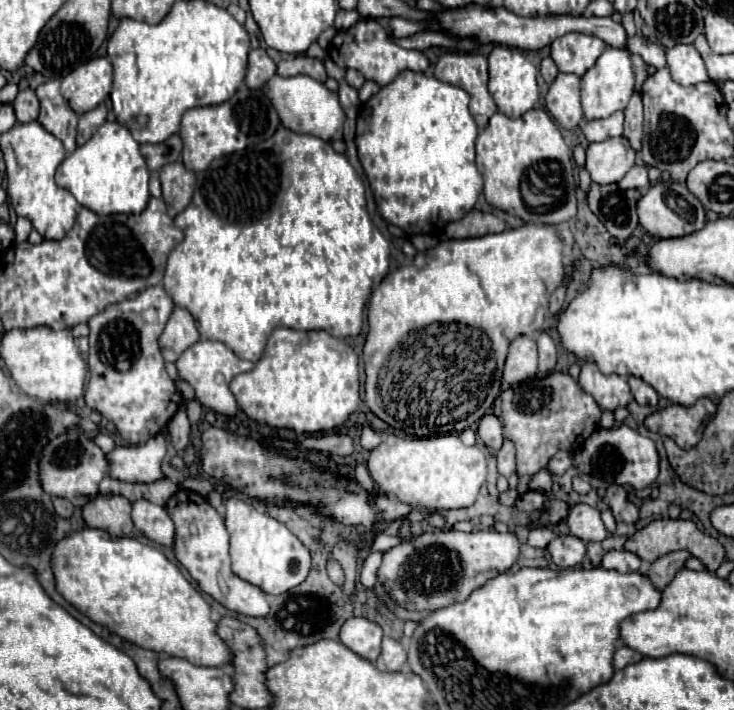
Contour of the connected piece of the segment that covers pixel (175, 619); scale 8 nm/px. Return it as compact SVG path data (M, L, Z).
M85 527L63 537L55 545L51 555L51 569L55 575L55 587L63 595L63 599L79 609L85 617L99 625L105 625L119 637L157 653L181 657L193 665L219 667L229 663L231 651L215 633L217 623L211 619L211 607L159 549L145 545L133 537L113 539L103 529Z

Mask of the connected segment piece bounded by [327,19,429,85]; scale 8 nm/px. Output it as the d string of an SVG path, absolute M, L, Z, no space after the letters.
M361 19L353 27L337 31L331 45L327 47L327 53L339 67L357 69L365 75L367 81L375 81L379 85L387 85L401 71L425 71L429 67L429 61L421 51L411 51L395 45L391 41L391 35L373 19Z

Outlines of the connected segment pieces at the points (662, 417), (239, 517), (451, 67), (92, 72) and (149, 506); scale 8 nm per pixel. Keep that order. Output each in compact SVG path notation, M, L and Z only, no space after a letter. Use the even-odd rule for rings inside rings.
M703 397L691 407L669 405L661 411L651 413L645 419L645 427L653 433L671 437L681 449L691 449L701 439L705 421L709 421L713 413L715 413L715 403Z
M227 499L225 525L231 535L231 567L241 579L257 585L267 595L281 595L305 581L311 569L311 555L307 547L277 519L257 511L243 499Z
M445 53L435 65L435 77L439 81L457 85L471 95L471 115L477 127L483 129L489 117L497 111L487 89L487 57L481 53Z
M105 57L79 65L61 81L61 93L77 115L83 115L103 103L111 91L111 63Z
M139 499L131 503L131 519L135 529L145 535L147 539L171 547L173 545L173 537L175 537L175 527L171 517L167 515L165 507L153 505L151 501Z

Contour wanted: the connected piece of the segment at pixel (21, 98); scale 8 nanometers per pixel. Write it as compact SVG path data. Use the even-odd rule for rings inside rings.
M31 87L21 89L17 99L13 101L13 107L15 107L15 115L17 115L19 123L35 121L39 117L39 107L41 107L39 99L35 95L35 89L31 89Z

